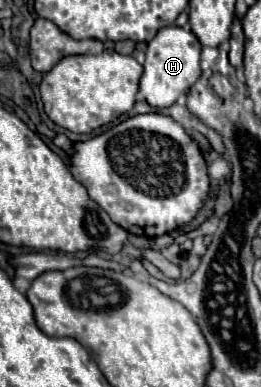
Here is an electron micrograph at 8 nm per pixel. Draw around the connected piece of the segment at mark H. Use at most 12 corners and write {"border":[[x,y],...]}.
{"border":[[189,29],[149,41],[139,89],[171,107],[201,77],[201,43]]}

